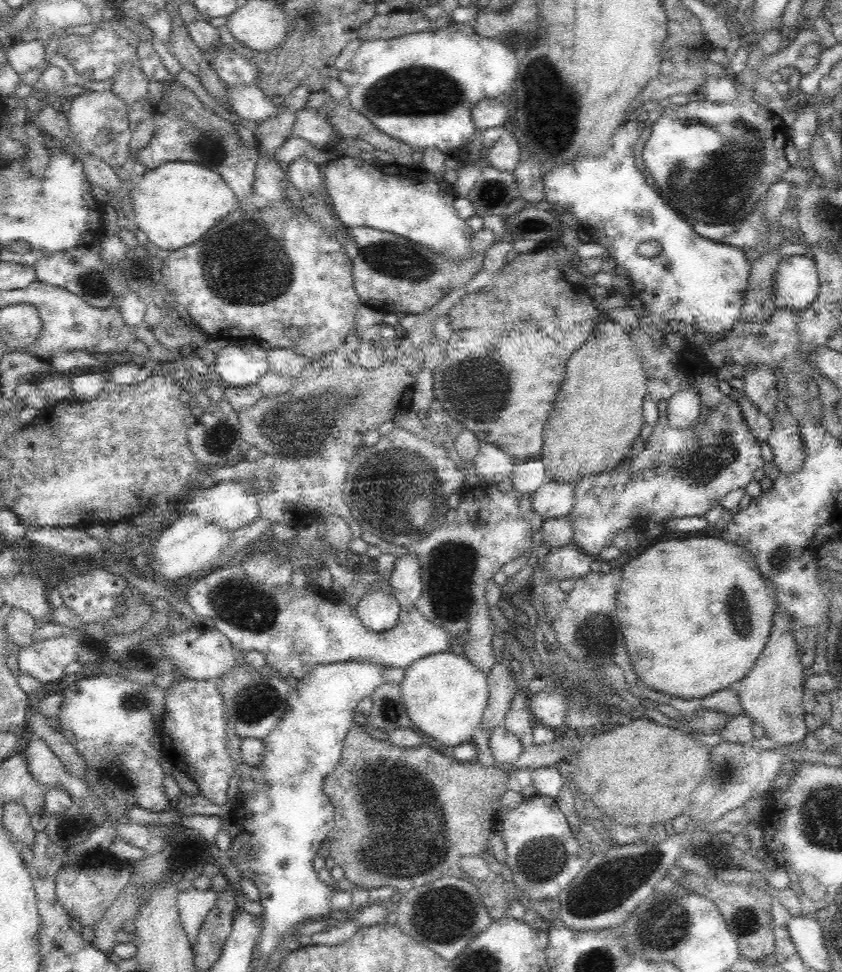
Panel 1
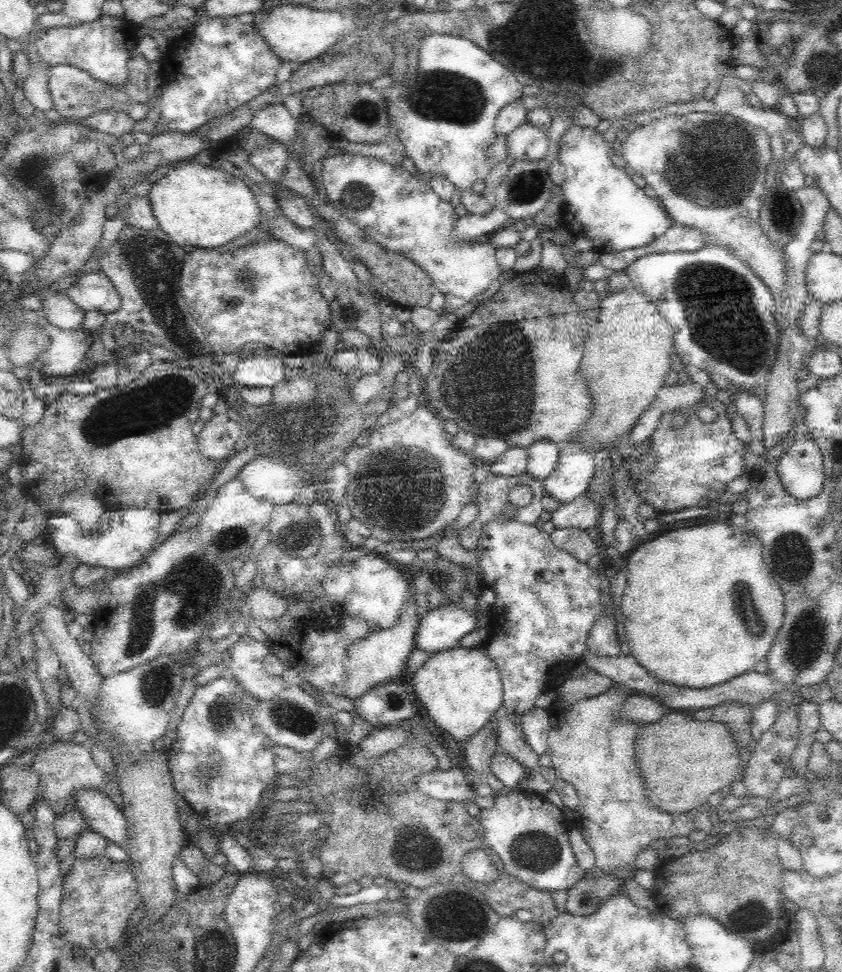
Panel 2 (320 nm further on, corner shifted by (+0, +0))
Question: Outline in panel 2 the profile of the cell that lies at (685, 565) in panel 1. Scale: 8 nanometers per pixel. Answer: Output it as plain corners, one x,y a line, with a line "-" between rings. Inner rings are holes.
728,521
710,522
710,524
700,524
692,528
678,528
670,530
646,544
636,548
627,561
627,584
622,596
620,607
623,623
625,627
625,639
628,642
630,653
640,666
646,668
651,675
659,678
662,682
672,683
676,686
687,686
690,688
710,688
716,684
722,684
730,678
740,676
744,672
754,671
754,666
760,661
767,659
767,655
772,649
775,636
784,622
784,593
778,583
771,576
771,572
763,562
763,547
754,534
748,531
738,531
734,526
730,526
-
718,596
730,596
730,604
712,604
718,600

